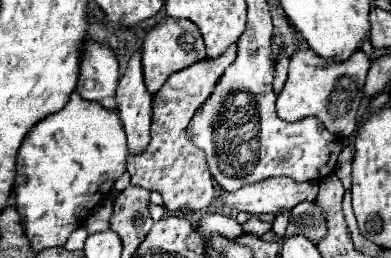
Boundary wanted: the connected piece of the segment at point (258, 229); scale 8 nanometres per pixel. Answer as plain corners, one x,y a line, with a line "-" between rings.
251,217
245,224
243,224
243,229
246,233
251,233
259,237
271,228
271,224
262,222
258,217

